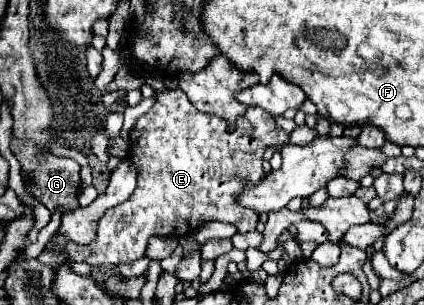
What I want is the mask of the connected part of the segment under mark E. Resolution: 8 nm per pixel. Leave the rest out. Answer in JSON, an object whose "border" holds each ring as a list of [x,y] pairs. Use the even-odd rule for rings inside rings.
{"border":[[[165,89],[155,97],[153,107],[129,129],[129,157],[137,169],[137,187],[129,201],[105,211],[99,219],[95,243],[81,247],[59,237],[55,241],[57,247],[49,243],[47,249],[67,253],[71,261],[103,267],[141,259],[151,235],[183,237],[207,221],[233,223],[239,233],[253,231],[259,215],[241,207],[235,195],[243,191],[247,183],[263,179],[261,159],[265,149],[287,143],[289,133],[279,129],[275,119],[259,107],[249,107],[245,115],[229,123],[221,117],[199,113],[181,89]]]}

